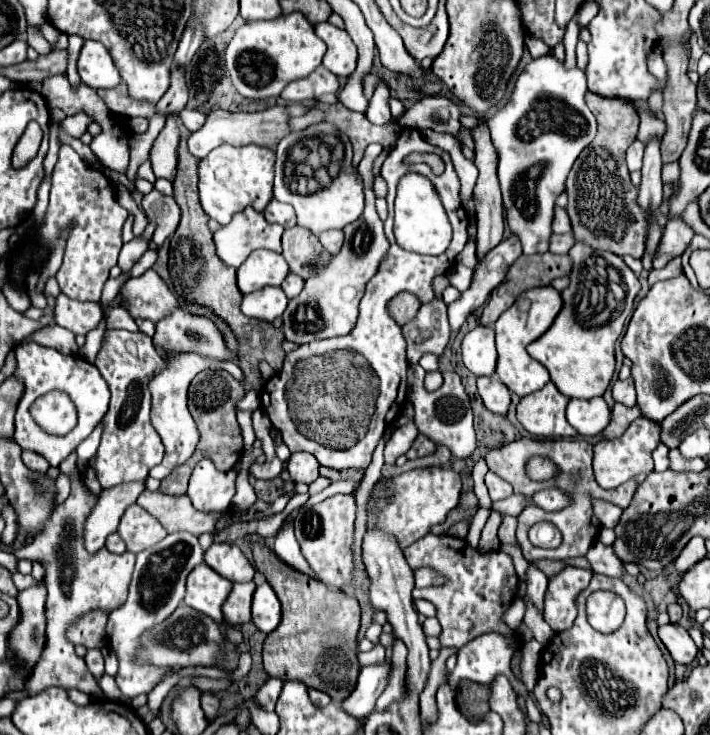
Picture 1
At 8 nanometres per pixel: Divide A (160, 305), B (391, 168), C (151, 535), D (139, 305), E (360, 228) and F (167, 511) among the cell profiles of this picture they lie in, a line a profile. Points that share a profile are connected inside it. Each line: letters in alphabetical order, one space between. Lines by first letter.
A D
B
C
E
F

